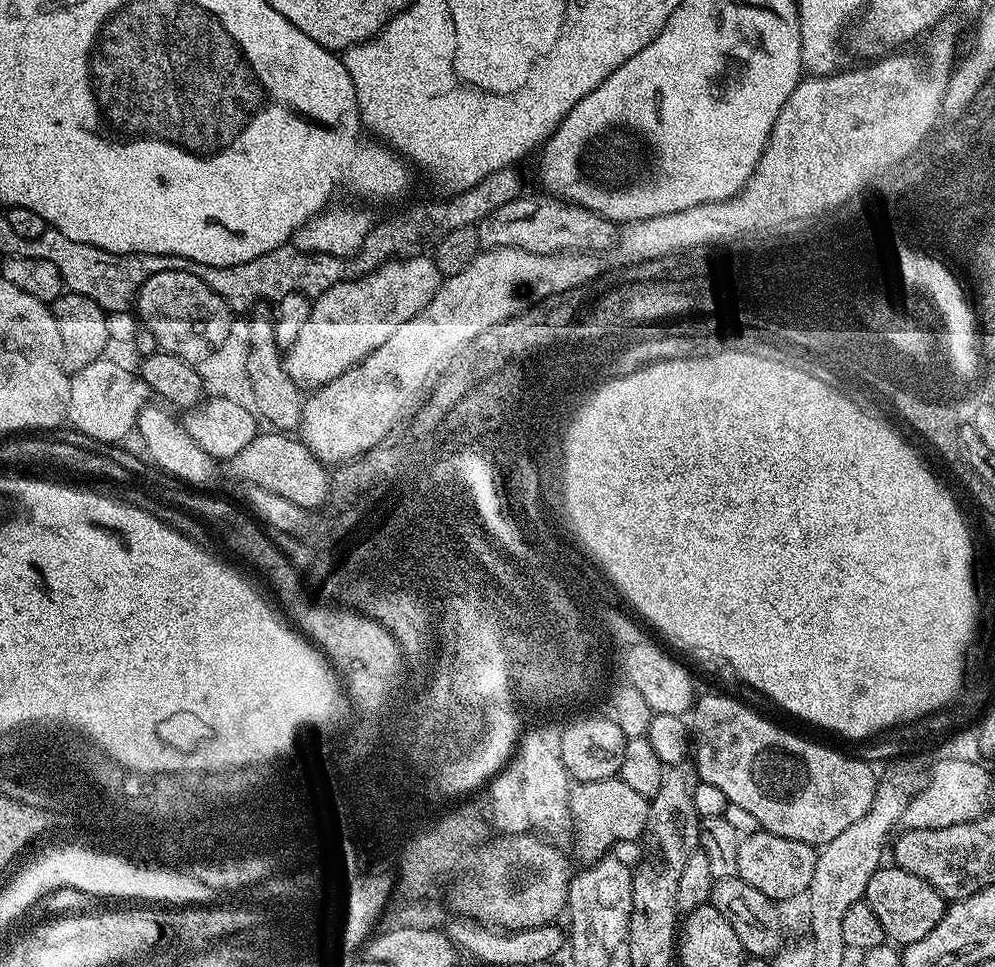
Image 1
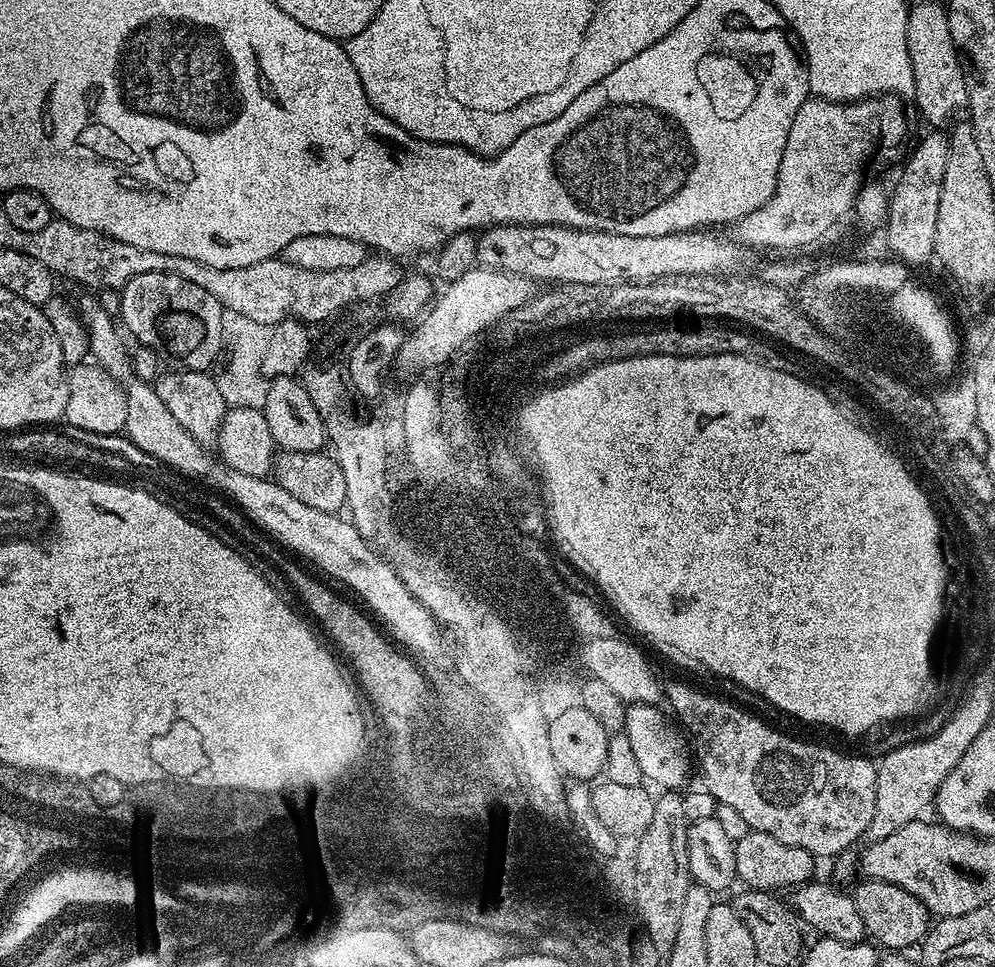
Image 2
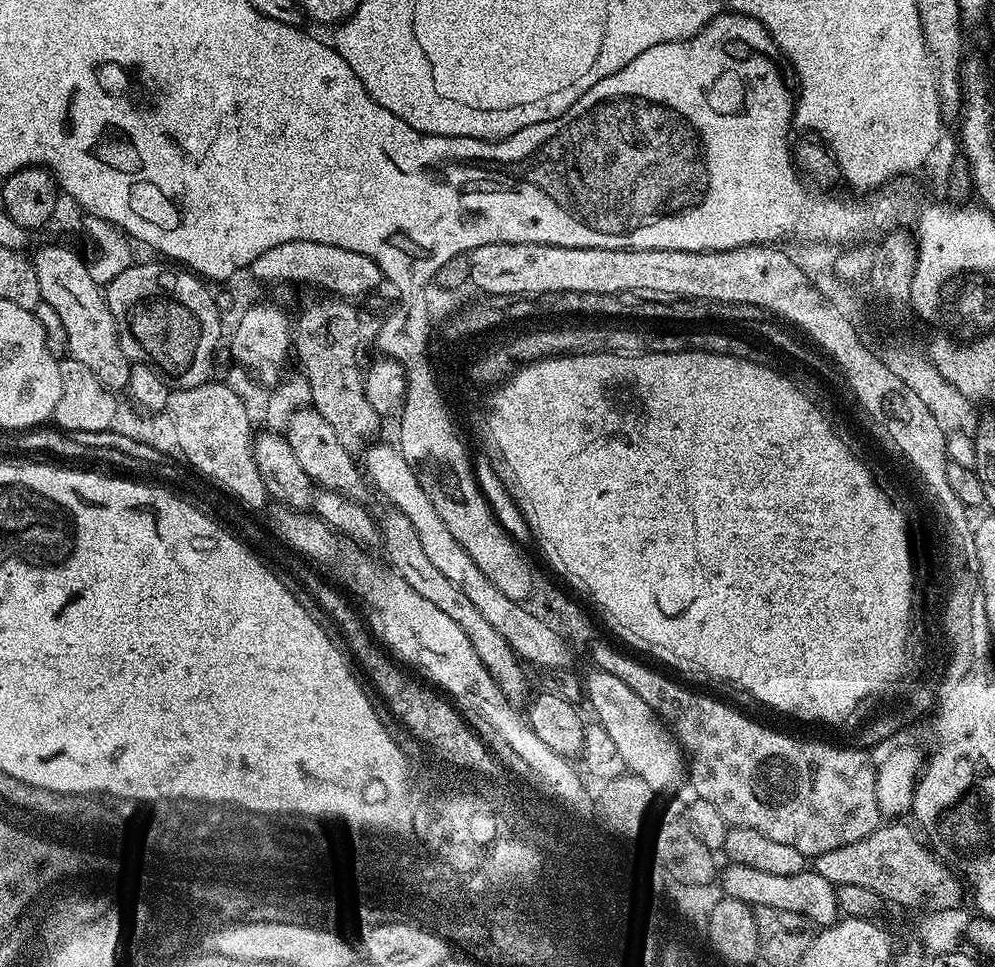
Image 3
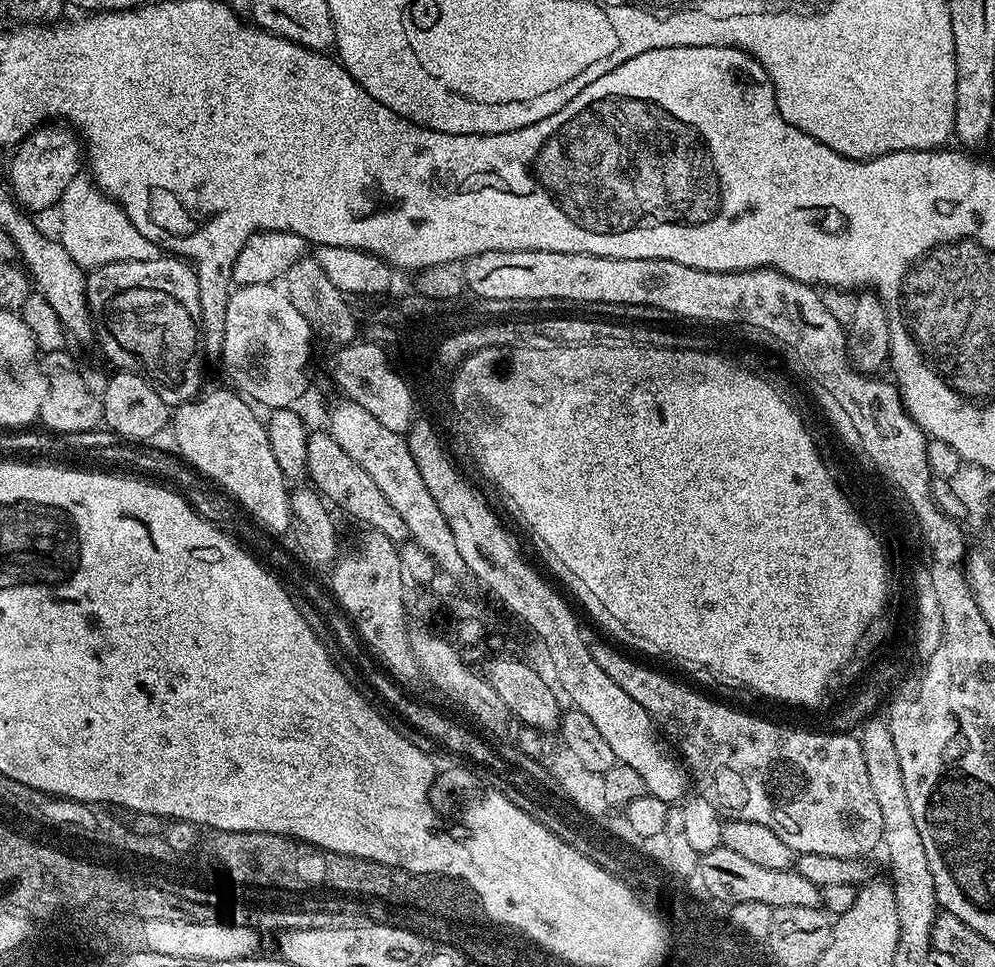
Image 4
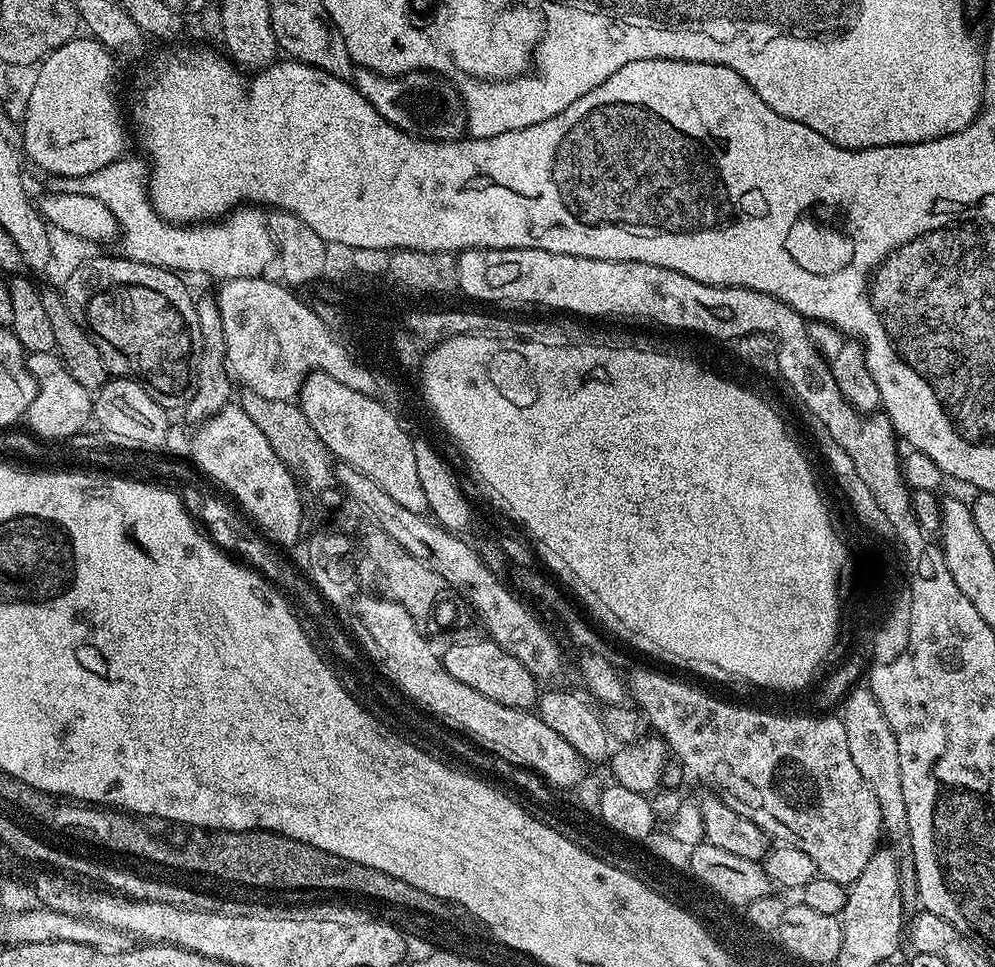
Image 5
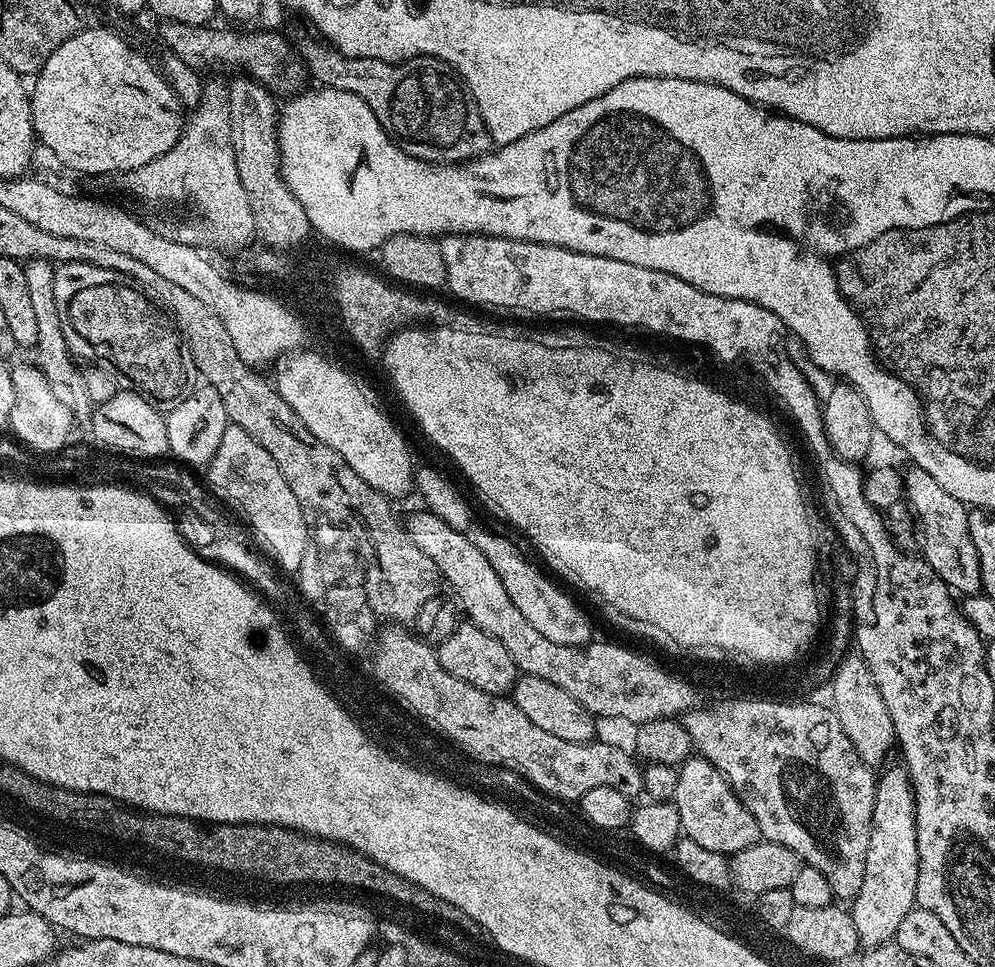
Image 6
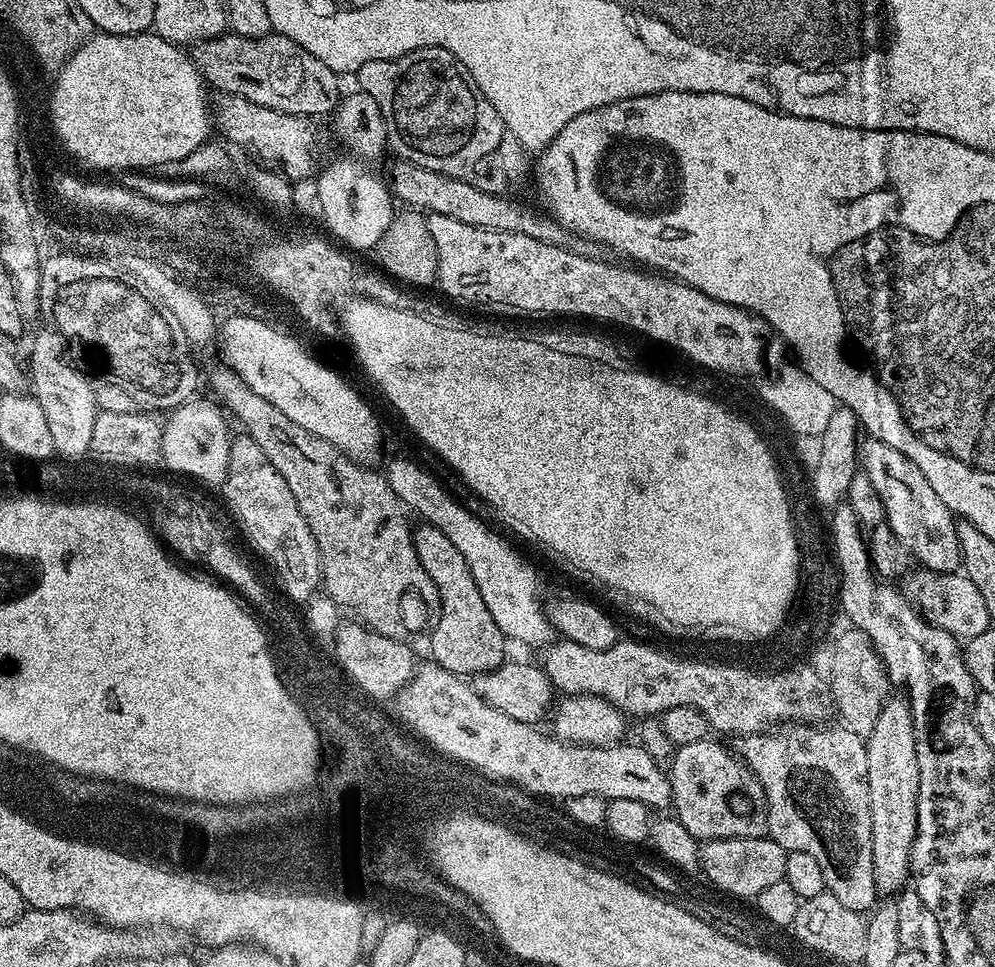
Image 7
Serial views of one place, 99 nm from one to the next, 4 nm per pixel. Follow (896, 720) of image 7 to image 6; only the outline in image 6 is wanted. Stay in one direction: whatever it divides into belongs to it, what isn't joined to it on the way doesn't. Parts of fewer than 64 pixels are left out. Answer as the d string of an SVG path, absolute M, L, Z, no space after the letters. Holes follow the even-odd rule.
M896 762L893 768L887 768L879 773L876 781L870 846L866 846L866 874L862 874L862 890L858 890L850 902L854 930L858 930L858 938L865 949L889 943L895 937L902 918L906 918L906 914L917 907L916 887L920 859L912 780L903 763Z

